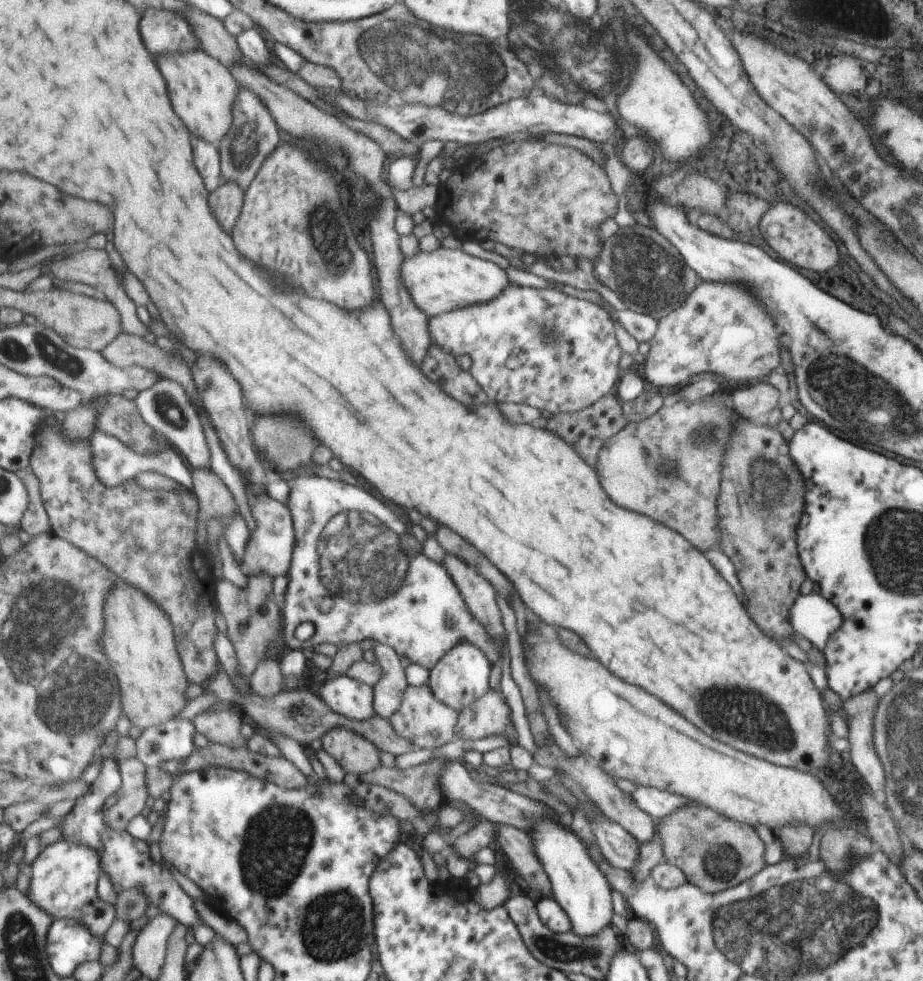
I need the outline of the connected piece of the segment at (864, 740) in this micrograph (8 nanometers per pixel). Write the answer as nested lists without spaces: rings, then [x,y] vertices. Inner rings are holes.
[[[870,688],[855,696],[849,696],[841,703],[840,710],[845,714],[845,723],[847,726],[847,739],[849,742],[849,761],[854,766],[856,772],[859,773],[861,780],[867,784],[869,793],[881,798],[885,788],[885,776],[883,776],[883,767],[881,761],[875,754],[875,749],[872,743],[872,716],[876,710],[878,703],[875,693]]]

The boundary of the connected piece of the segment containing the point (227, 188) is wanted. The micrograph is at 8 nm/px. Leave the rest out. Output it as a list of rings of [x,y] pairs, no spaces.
[[[226,182],[213,192],[213,208],[217,208],[217,216],[221,216],[221,224],[225,224],[229,232],[235,228],[241,216],[245,194],[246,190],[243,190],[237,182]]]

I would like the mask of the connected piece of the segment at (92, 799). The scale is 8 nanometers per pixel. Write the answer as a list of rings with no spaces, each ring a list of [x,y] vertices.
[[[105,758],[101,764],[101,770],[95,781],[91,784],[91,790],[77,800],[72,810],[62,819],[59,824],[63,840],[75,842],[75,844],[85,844],[89,848],[95,848],[101,856],[101,866],[104,872],[111,876],[116,890],[120,893],[122,890],[133,890],[141,888],[149,900],[149,904],[157,906],[161,914],[173,916],[179,923],[193,928],[204,924],[201,916],[197,914],[193,901],[189,894],[179,886],[175,876],[162,863],[153,862],[149,854],[150,843],[145,840],[133,838],[129,830],[115,830],[111,828],[105,820],[105,810],[103,804],[113,793],[119,794],[123,786],[123,777],[121,776],[120,764],[113,758]]]

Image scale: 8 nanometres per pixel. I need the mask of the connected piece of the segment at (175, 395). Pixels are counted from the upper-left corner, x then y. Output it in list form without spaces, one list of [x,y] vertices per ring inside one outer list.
[[[162,377],[151,388],[138,391],[134,399],[137,410],[143,416],[145,423],[155,433],[164,436],[167,442],[187,460],[192,469],[211,467],[211,448],[207,442],[205,428],[201,424],[196,406],[189,400],[189,394],[182,384],[168,377]]]

